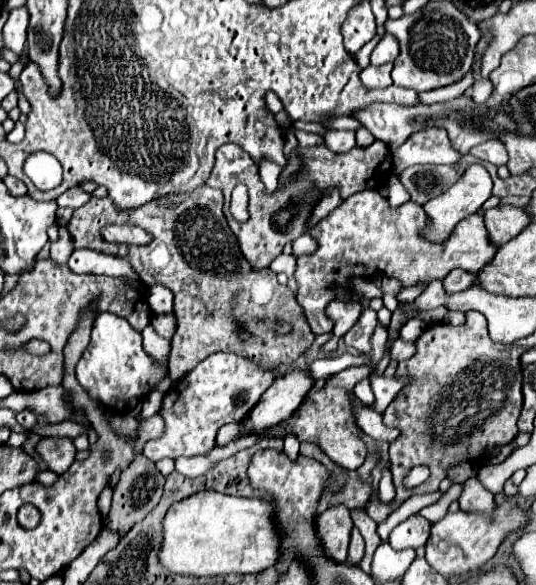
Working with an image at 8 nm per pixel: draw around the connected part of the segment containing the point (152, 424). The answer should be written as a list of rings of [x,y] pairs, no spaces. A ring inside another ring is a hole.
[[[159,414],[151,416],[147,422],[143,422],[139,426],[139,448],[143,448],[143,442],[147,442],[151,438],[159,438],[163,432],[165,432],[163,416],[159,416]]]

